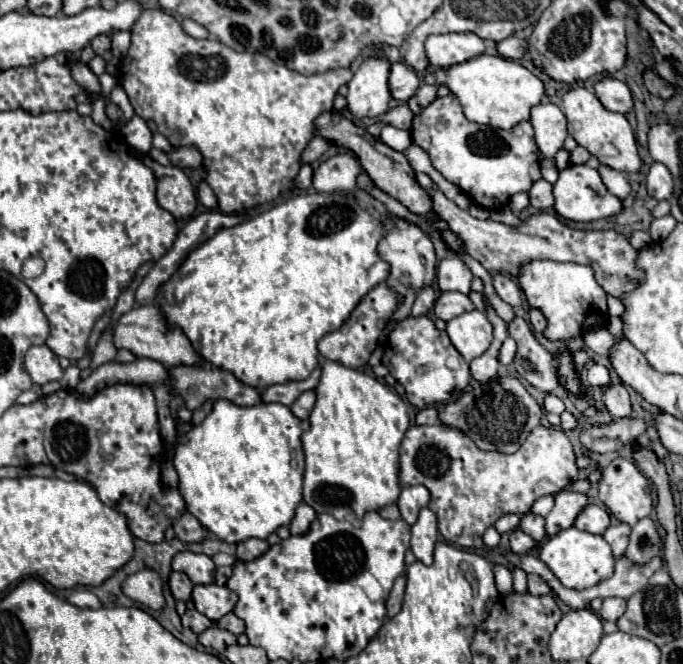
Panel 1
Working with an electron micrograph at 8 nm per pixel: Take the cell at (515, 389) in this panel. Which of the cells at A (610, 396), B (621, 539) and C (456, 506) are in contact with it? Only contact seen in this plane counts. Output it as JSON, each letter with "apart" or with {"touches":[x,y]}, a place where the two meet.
{"A":"apart","B":"apart","C":{"touches":[484,449]}}

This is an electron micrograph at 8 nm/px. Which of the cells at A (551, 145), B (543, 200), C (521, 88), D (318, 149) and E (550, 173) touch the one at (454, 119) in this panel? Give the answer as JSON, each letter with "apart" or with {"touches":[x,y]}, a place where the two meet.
{"A":{"touches":[534,138]},"B":{"touches":[533,184]},"C":{"touches":[482,123]},"D":"apart","E":{"touches":[540,168]}}

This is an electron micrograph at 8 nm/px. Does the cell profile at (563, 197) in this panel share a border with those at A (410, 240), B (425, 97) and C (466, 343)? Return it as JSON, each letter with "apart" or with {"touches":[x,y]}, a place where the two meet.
{"A":"apart","B":"apart","C":"apart"}

